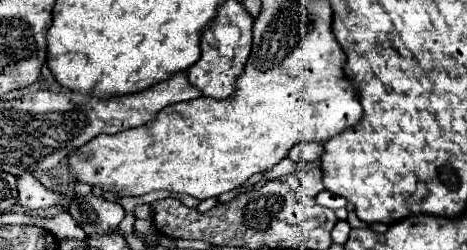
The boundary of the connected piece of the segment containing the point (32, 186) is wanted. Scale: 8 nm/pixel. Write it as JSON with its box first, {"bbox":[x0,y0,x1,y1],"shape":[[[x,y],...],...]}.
{"bbox":[17,172,63,210],"shape":[[[23,172],[17,176],[17,188],[19,188],[19,206],[23,210],[37,210],[37,208],[49,208],[63,200],[61,194],[49,192],[39,180],[35,180],[33,174]]]}

